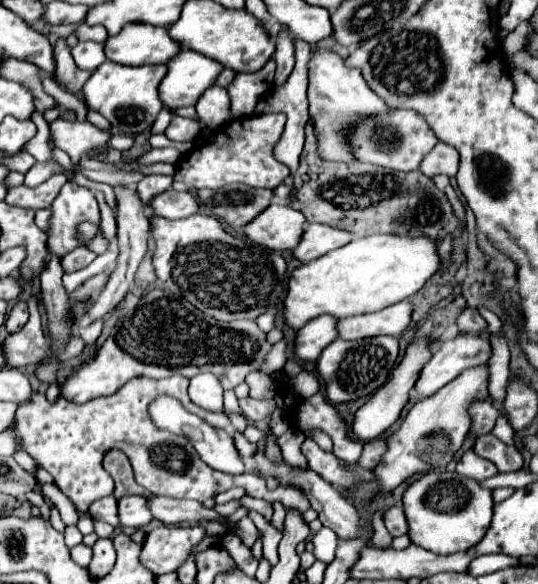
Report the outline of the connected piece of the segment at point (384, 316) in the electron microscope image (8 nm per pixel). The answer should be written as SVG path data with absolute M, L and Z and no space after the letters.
M403 301L379 313L345 317L339 321L339 337L341 339L363 339L375 335L399 337L409 327L411 313L413 313L413 305Z

